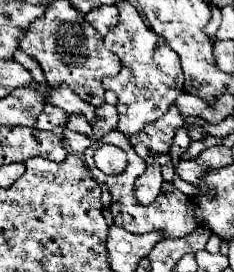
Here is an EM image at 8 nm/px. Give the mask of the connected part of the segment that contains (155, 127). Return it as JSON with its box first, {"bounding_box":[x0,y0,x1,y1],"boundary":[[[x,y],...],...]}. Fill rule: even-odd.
{"bounding_box":[130,105,184,159],"boundary":[[[172,105],[172,109],[168,109],[168,113],[160,117],[160,121],[146,125],[146,129],[130,137],[134,151],[144,159],[160,153],[168,153],[174,141],[174,133],[182,127],[182,123],[184,123],[182,113],[178,111],[176,105]]]}

